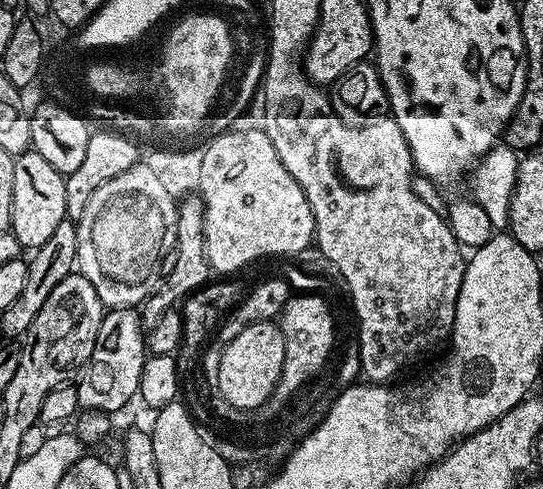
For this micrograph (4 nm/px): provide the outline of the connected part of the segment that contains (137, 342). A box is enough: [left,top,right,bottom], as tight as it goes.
[78,306,148,415]

